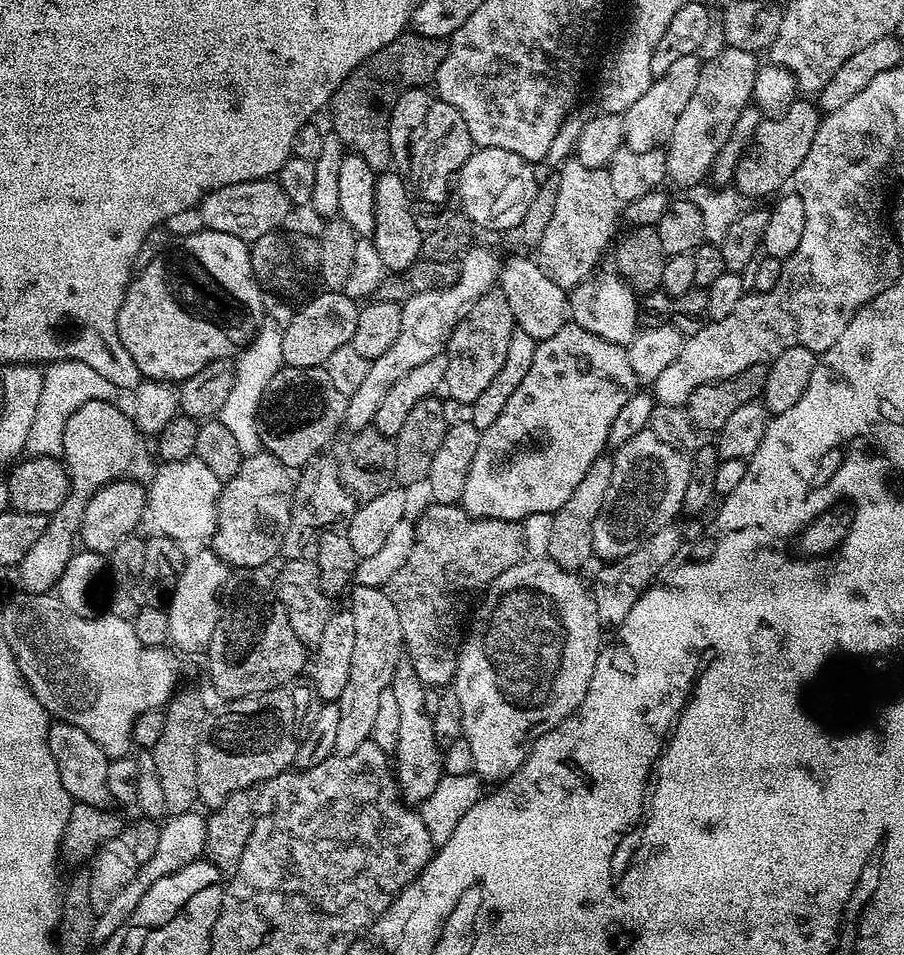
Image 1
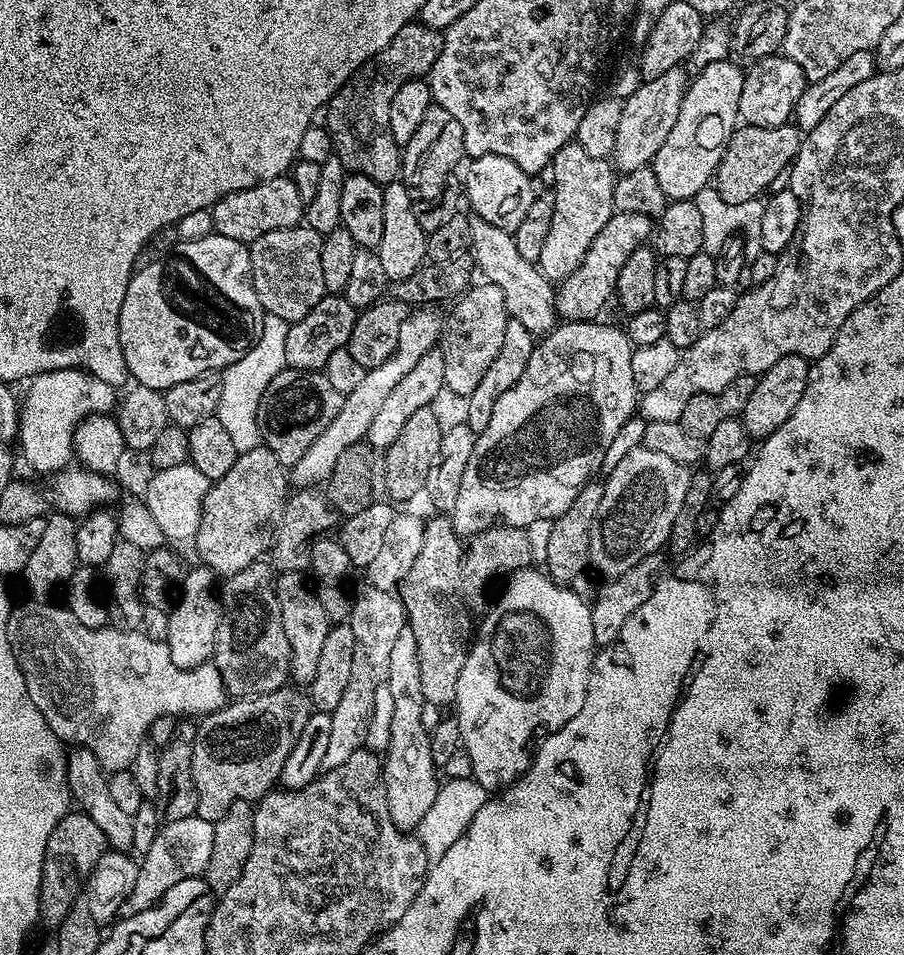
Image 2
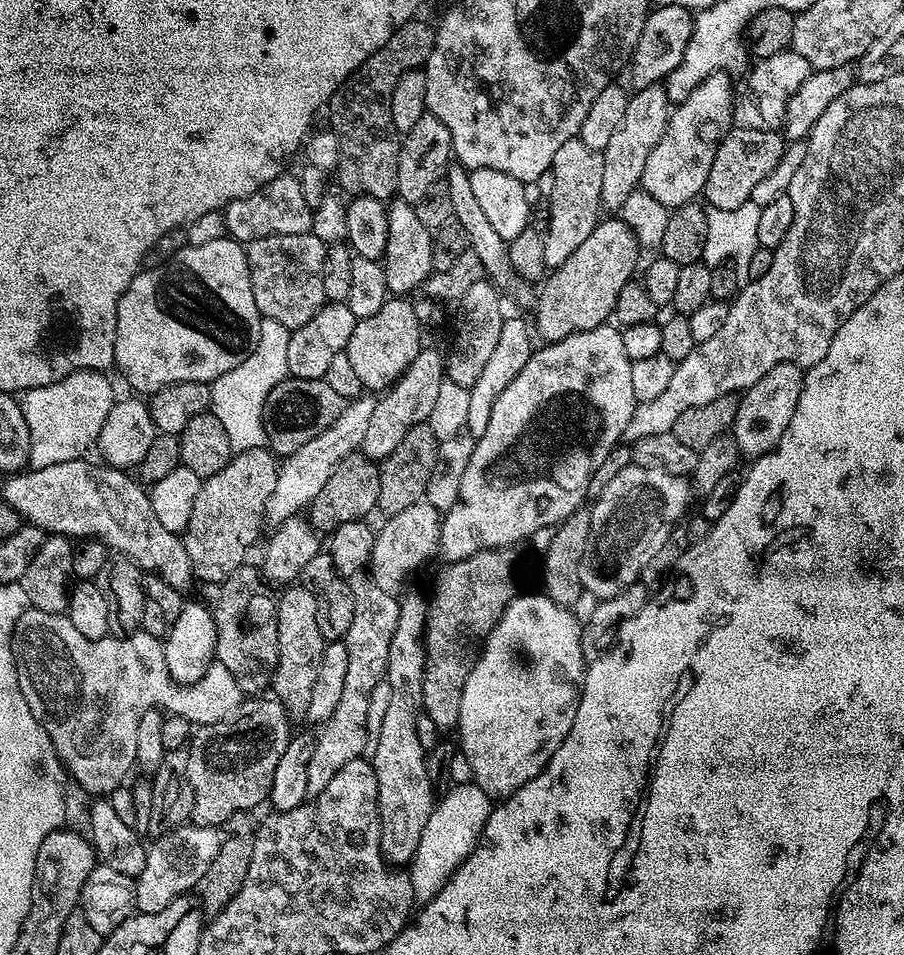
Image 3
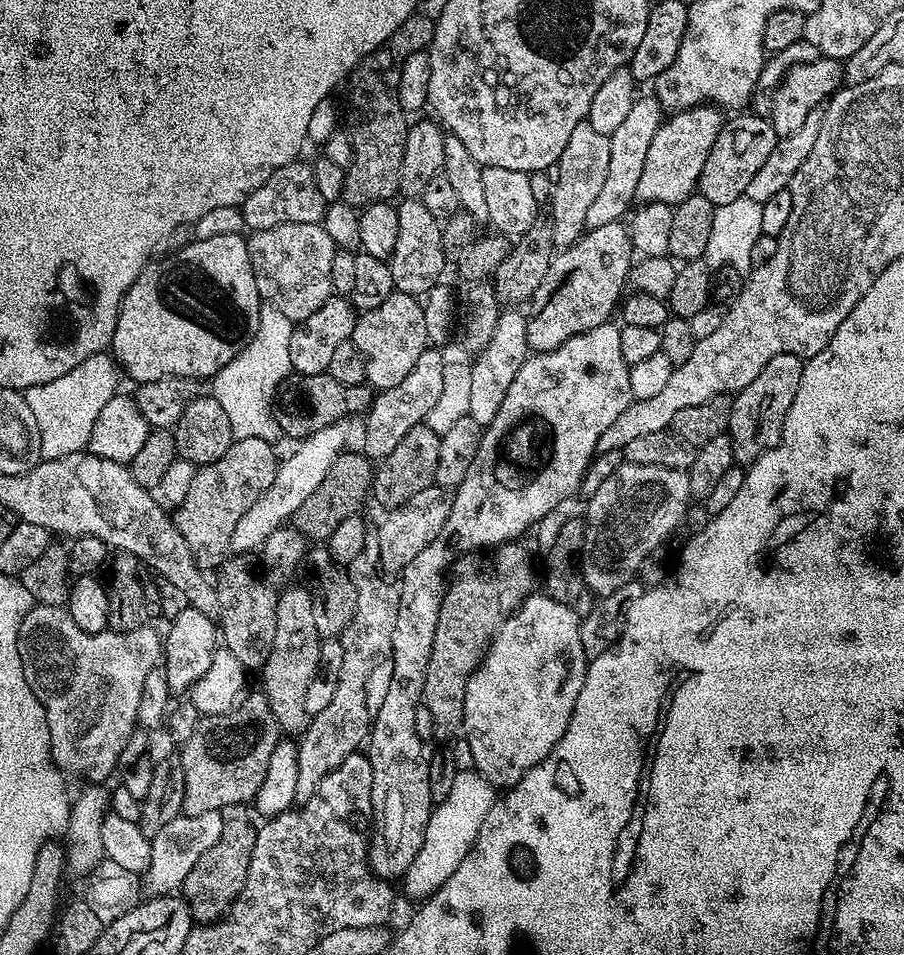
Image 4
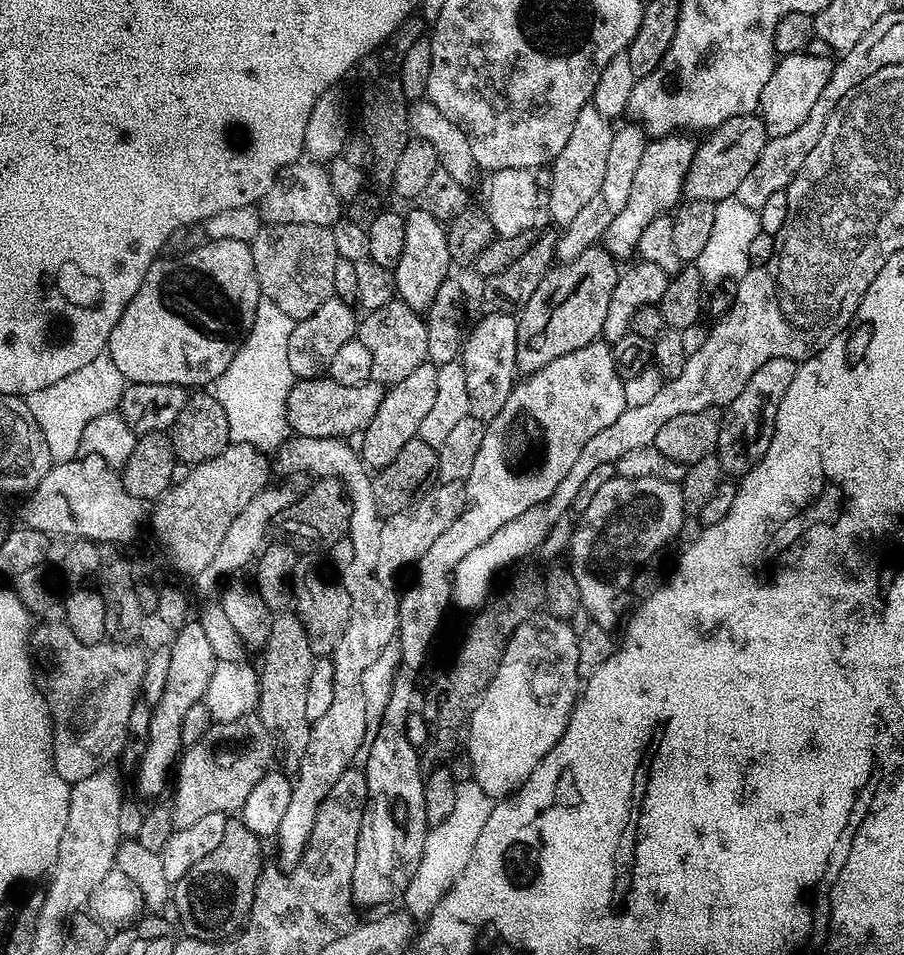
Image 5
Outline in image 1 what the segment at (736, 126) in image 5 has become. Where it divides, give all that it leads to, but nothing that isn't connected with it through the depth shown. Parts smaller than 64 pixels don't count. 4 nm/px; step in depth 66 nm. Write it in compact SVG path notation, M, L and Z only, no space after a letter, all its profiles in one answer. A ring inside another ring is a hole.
M797 98L780 116L761 119L740 161L736 163L734 187L737 192L749 198L768 196L771 192L779 193L779 188L795 177L798 166L802 166L802 158L806 158L810 150L810 142L814 142L814 134L818 134L822 119L819 107L808 100L811 99Z

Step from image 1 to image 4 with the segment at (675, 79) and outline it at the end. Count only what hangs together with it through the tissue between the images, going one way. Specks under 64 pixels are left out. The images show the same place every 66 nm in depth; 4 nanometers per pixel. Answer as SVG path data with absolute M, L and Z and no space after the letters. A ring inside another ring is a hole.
M637 95L634 106L630 106L630 115L619 124L618 130L614 130L610 137L610 166L606 166L606 182L602 182L602 190L598 190L593 204L590 205L590 211L586 214L585 229L614 224L624 218L620 216L629 215L630 209L638 200L636 191L638 181L642 178L642 165L646 163L650 142L654 139L654 134L658 134L661 123L662 109L655 95Z

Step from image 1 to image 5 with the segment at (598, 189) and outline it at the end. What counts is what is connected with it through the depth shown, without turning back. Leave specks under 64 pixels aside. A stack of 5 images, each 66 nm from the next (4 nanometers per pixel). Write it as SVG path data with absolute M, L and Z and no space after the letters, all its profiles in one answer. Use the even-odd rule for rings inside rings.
M591 102L578 114L578 122L574 122L574 130L566 141L562 154L551 161L552 181L546 184L546 212L552 215L557 226L569 224L582 211L582 206L598 194L602 186L602 178L606 174L606 157L610 154L610 142L614 124L609 117L598 114Z

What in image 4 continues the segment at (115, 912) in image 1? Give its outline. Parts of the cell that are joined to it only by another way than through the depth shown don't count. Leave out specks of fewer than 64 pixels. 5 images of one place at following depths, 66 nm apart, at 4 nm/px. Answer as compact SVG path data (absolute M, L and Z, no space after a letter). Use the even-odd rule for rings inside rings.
M207 812L201 816L182 814L166 822L166 826L162 826L162 830L151 837L150 866L142 873L143 891L147 895L149 892L152 896L168 896L175 888L176 891L183 889L186 874L190 874L190 870L194 870L194 862L198 862L198 858L202 858L202 854L206 854L214 842L218 842L221 830L222 818L219 812Z

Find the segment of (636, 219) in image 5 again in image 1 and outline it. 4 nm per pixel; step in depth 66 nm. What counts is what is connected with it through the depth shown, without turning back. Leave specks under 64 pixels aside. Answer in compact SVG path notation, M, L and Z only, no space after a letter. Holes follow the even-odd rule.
M727 46L721 49L713 60L703 61L698 86L694 86L694 98L690 98L690 102L686 102L686 110L678 114L678 122L674 122L672 135L666 141L664 166L667 179L681 184L685 190L697 187L703 181L700 179L711 173L712 164L732 136L742 110L749 107L752 100L757 53Z

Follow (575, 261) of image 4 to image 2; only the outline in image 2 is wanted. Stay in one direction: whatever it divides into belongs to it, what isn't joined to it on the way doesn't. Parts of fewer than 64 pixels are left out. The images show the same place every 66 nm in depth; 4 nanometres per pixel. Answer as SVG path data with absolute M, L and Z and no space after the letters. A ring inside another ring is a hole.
M613 211L610 222L602 228L602 234L594 238L590 250L586 250L586 258L582 258L582 266L574 270L566 279L559 281L556 288L554 307L557 317L569 320L592 320L604 308L604 303L616 295L618 274L626 260L634 254L636 248L641 247L654 232L653 217L644 212Z

